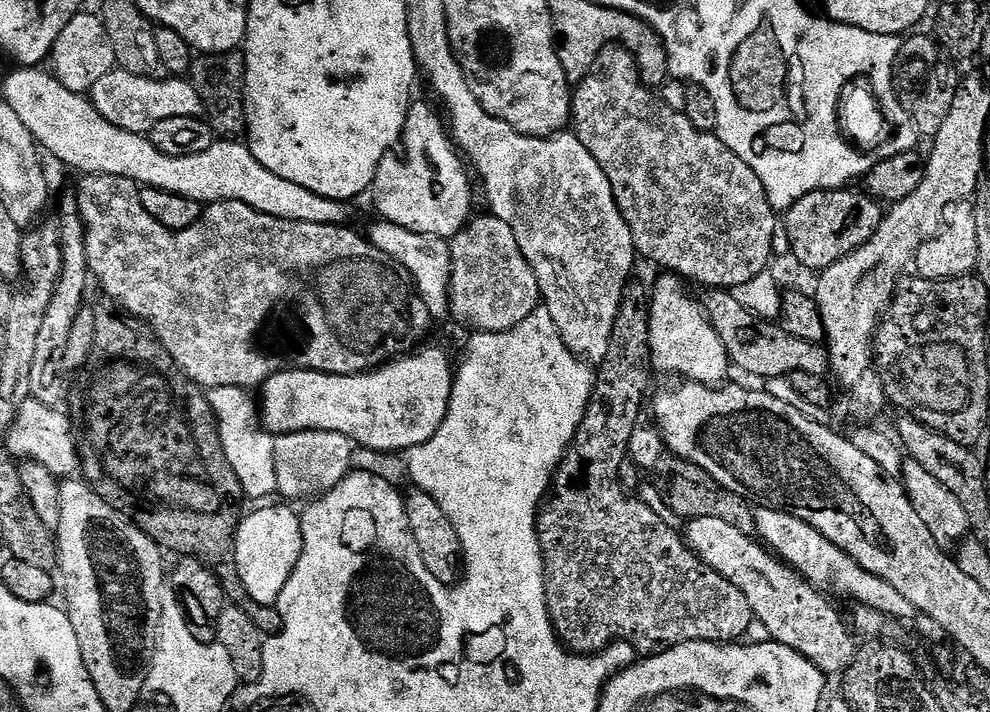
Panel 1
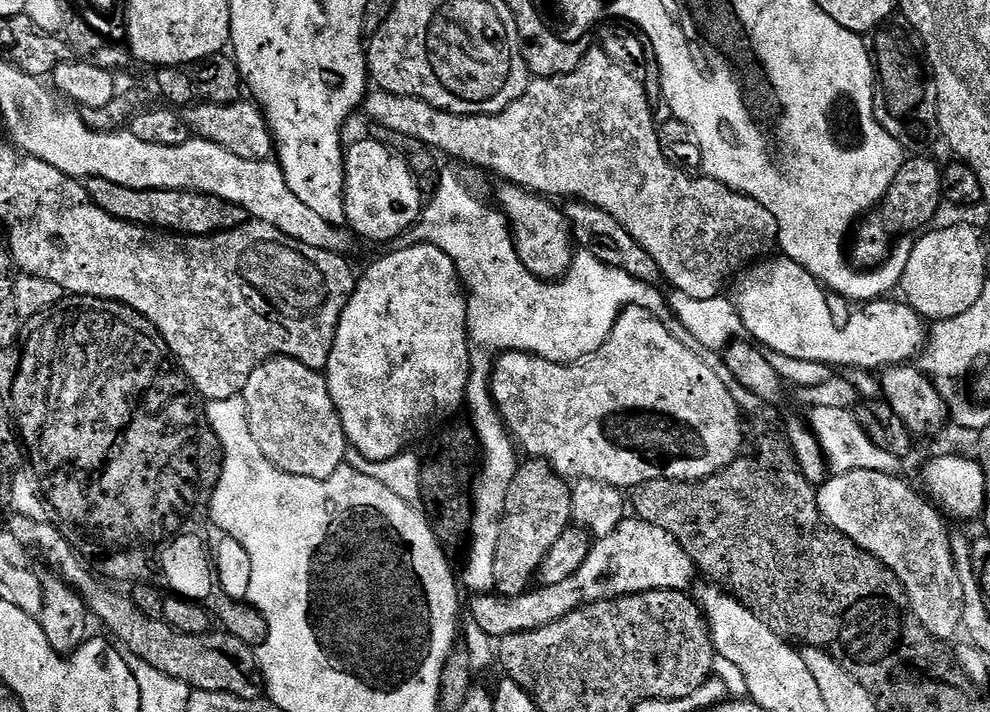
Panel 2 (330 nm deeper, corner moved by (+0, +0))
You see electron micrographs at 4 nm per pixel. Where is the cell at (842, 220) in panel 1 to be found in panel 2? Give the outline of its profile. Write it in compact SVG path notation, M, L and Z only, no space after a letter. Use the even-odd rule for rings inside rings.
M928 154L909 155L901 163L883 200L871 212L865 212L855 225L850 236L851 263L860 270L879 268L892 255L893 247L903 237L900 236L903 232L919 233L933 223L931 220L935 218L943 200L941 165L936 165Z

